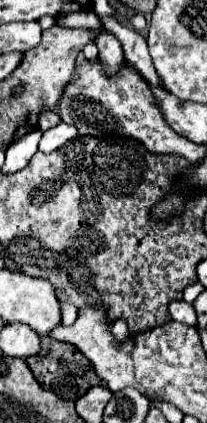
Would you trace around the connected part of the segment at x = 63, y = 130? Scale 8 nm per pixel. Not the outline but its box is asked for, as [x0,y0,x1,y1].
[39,123,77,153]

